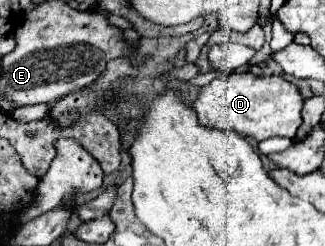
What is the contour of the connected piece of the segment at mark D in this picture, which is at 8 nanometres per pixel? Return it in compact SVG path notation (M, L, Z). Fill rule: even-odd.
M236 71L222 75L200 89L198 99L192 103L196 109L198 121L206 127L230 129L238 131L256 141L264 141L268 137L290 137L294 139L298 127L302 125L300 109L302 95L298 87L286 81L282 75L262 75L256 77L250 71Z

